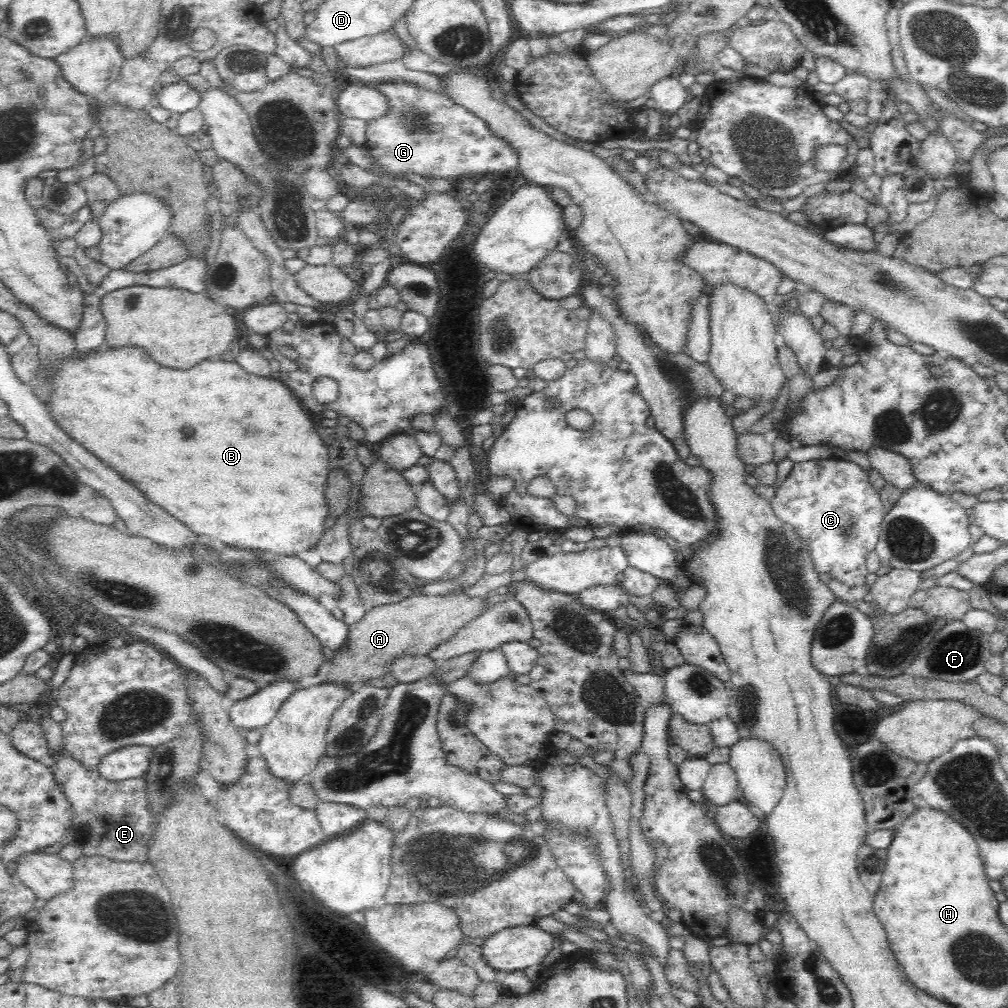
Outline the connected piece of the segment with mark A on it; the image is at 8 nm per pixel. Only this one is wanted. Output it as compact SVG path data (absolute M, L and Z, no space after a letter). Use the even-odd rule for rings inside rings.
M459 590L446 596L417 594L369 608L360 622L349 626L348 648L335 654L332 670L325 682L351 685L359 681L382 679L391 661L405 655L429 655L436 646L493 606L494 603L487 597L468 596L464 590Z

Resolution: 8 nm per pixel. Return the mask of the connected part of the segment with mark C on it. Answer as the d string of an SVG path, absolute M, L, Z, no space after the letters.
M830 458L796 462L785 480L775 490L770 507L774 515L782 523L792 527L798 539L808 547L808 555L814 563L816 573L830 574L831 580L837 580L850 589L865 584L869 574L866 559L877 545L885 506L881 503L877 490L868 482L864 468L856 463Z

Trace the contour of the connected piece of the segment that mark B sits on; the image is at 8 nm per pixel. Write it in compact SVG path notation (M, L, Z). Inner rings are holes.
M101 345L92 352L75 354L72 352L62 362L54 362L48 366L38 364L34 370L34 379L48 379L48 412L52 420L70 437L80 443L85 450L96 456L108 467L114 468L126 482L134 484L140 493L148 501L156 503L172 517L182 521L190 531L200 538L210 542L229 545L238 549L261 550L269 554L297 555L300 550L308 546L315 546L320 536L325 532L322 527L326 520L326 501L324 501L324 488L326 488L326 476L328 470L328 452L326 445L316 433L314 423L306 416L304 407L292 394L292 391L280 381L278 377L263 377L253 375L242 370L242 367L234 360L232 362L208 359L206 362L198 362L190 370L170 370L164 366L158 366L143 348L138 346L120 346L110 348Z

